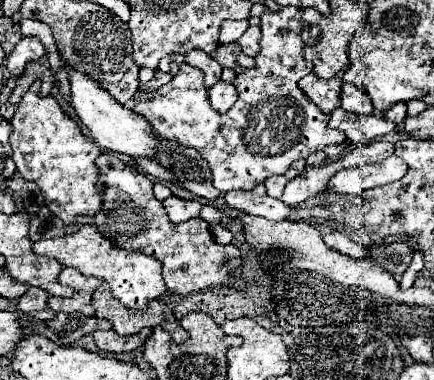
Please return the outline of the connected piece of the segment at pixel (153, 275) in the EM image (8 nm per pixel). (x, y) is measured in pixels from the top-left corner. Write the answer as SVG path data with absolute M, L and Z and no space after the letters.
M84 225L78 233L68 237L56 237L56 239L42 239L34 243L36 255L48 255L58 259L66 267L78 269L82 275L94 275L104 279L110 287L114 297L118 297L126 307L130 309L144 309L150 301L158 299L162 301L168 293L164 281L162 281L162 263L156 257L144 255L144 253L128 253L114 243L110 243L96 227Z

